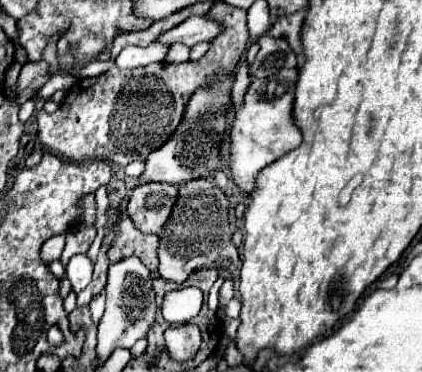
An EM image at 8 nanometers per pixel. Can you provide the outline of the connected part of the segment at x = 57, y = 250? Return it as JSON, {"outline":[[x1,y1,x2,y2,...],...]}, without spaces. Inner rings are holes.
{"outline":[[55,235,47,243,43,243,43,247,41,247,41,259,43,259,43,263,51,263,51,261,59,259,63,247,65,247,65,243,63,243,61,235]]}

